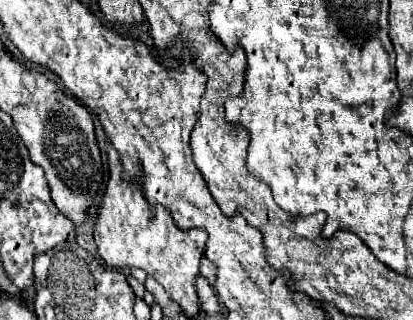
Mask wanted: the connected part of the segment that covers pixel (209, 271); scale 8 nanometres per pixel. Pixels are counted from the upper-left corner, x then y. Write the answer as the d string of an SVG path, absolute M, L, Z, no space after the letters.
M202 255L202 263L200 263L200 275L208 279L208 283L214 287L214 279L216 279L216 267Z

